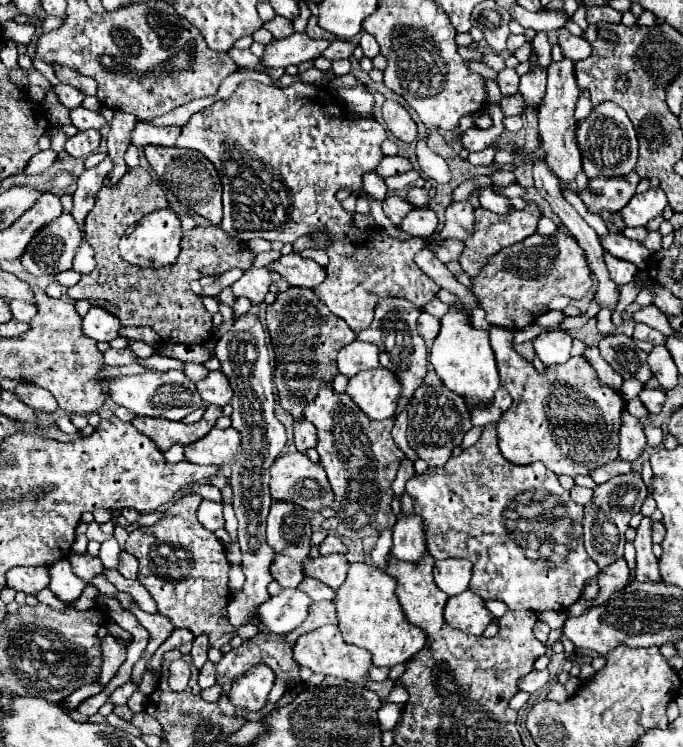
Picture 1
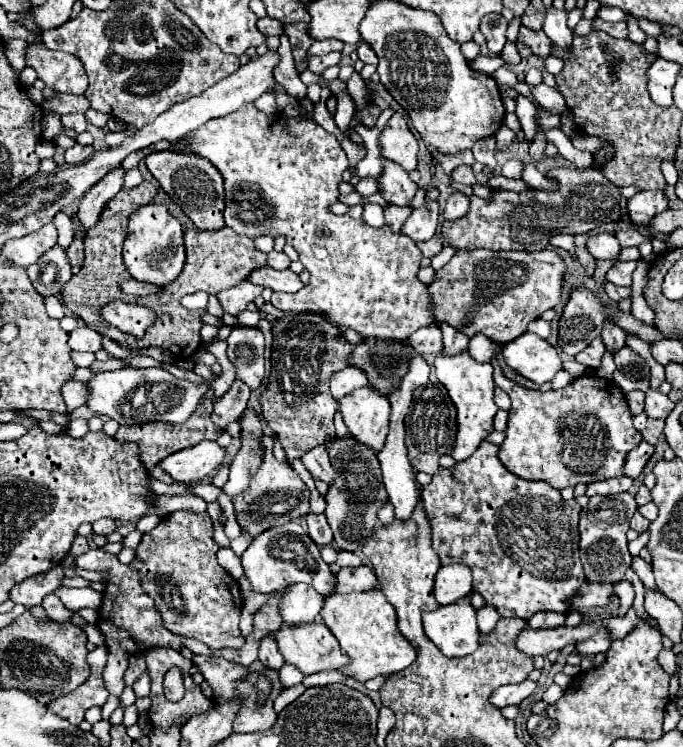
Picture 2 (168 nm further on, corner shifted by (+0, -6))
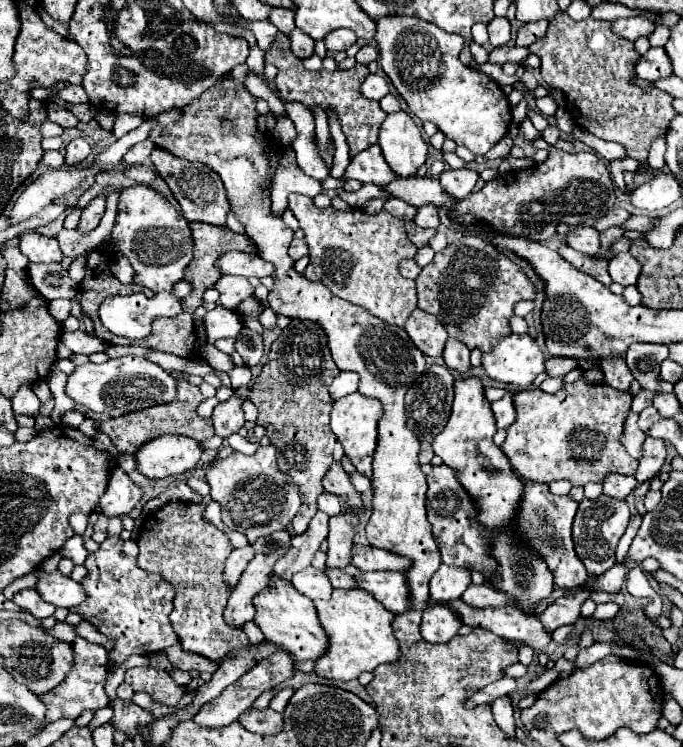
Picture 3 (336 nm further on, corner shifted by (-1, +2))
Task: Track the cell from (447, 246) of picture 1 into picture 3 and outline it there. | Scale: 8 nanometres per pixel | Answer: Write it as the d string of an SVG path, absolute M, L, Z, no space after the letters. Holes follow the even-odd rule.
M412 221L406 223L406 233L408 233L408 239L416 245L416 247L424 247L428 245L430 237L436 233L434 229L422 229L422 227L416 227Z

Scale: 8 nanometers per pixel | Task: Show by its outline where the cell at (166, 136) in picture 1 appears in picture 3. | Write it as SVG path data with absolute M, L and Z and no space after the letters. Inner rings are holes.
M146 139L142 143L136 143L124 155L124 165L140 165L140 163L146 163L148 157L150 157L150 153L152 153L152 149L154 149L154 143L150 139Z

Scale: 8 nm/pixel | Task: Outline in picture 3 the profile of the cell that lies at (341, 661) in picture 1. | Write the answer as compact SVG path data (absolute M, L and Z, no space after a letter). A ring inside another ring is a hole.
M270 573L270 581L266 589L256 593L252 603L256 609L254 623L260 627L260 631L268 641L286 647L292 655L298 657L298 661L306 661L306 659L316 661L324 653L328 645L328 637L324 635L324 629L316 619L314 603L312 599L300 595L290 581L284 581L276 573Z

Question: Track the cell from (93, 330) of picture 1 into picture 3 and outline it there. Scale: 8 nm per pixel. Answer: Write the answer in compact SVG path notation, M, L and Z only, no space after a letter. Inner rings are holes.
M74 331L74 333L64 333L62 343L72 351L72 353L82 353L82 355L92 355L98 351L106 349L106 343L98 337L88 335L86 331Z

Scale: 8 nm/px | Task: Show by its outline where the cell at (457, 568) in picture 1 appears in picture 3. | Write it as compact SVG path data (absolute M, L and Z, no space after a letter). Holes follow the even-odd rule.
M440 565L440 569L430 579L430 597L436 601L460 599L468 585L470 585L470 573L466 567Z

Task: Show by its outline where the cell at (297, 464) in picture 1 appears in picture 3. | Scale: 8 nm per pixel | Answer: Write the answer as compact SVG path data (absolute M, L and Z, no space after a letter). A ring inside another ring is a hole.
M260 447L254 455L244 455L234 451L226 459L214 459L206 467L206 481L210 485L212 501L220 503L222 519L228 529L244 533L248 543L260 537L268 537L274 531L290 527L292 517L300 509L300 495L296 495L296 485L288 475L278 469L276 447Z

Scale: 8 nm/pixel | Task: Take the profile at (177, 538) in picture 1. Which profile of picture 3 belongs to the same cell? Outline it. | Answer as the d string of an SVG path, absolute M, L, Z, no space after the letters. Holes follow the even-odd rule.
M170 501L158 511L148 513L140 527L140 553L136 565L148 573L162 575L176 587L170 621L180 637L182 649L220 663L238 649L248 647L248 639L244 631L232 631L232 627L228 627L222 617L230 597L230 591L222 579L222 571L224 561L234 547L224 531L202 519L202 511L204 507L198 503Z

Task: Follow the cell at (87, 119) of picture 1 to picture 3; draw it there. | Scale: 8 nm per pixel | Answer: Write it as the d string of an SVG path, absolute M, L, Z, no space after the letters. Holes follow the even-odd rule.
M54 101L46 103L46 109L48 109L48 119L50 119L50 121L54 121L54 123L58 123L60 127L64 127L64 129L76 127L78 119L76 119L76 117L74 117L70 111L60 109L60 107L58 107Z

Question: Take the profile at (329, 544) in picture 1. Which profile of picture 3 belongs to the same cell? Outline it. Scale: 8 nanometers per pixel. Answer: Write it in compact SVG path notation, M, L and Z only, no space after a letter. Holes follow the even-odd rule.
M352 547L352 565L362 571L408 571L412 567L412 559L376 549L376 547Z

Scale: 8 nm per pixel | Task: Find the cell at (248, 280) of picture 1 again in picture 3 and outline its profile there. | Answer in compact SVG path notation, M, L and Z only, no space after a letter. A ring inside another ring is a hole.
M228 275L218 279L214 283L214 289L220 293L220 303L228 309L236 309L236 303L248 299L248 295L254 295L254 287L248 283L248 279Z

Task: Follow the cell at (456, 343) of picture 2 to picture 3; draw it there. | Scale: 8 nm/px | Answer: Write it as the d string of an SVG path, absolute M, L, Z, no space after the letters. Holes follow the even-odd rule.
M448 339L442 357L444 357L446 367L456 371L458 375L466 375L472 369L472 365L470 365L470 351L458 339Z

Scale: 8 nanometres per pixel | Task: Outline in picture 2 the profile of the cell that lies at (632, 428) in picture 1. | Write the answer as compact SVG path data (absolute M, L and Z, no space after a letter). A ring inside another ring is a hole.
M641 441L633 451L627 453L625 457L625 465L623 465L623 473L631 479L637 479L645 467L645 463L649 461L649 457L653 455L655 451L655 445L647 443L647 441Z

